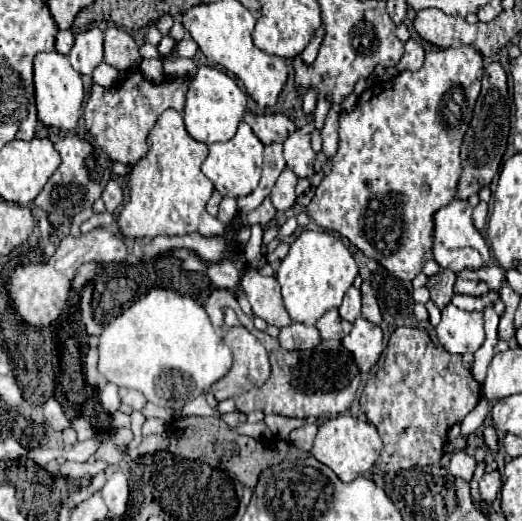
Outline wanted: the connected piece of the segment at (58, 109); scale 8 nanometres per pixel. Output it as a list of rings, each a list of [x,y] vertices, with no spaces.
[[[56,51],[52,53],[38,53],[34,57],[34,85],[36,85],[36,107],[38,107],[38,121],[46,127],[58,129],[74,129],[84,103],[84,85],[80,73],[76,73],[66,55]]]

